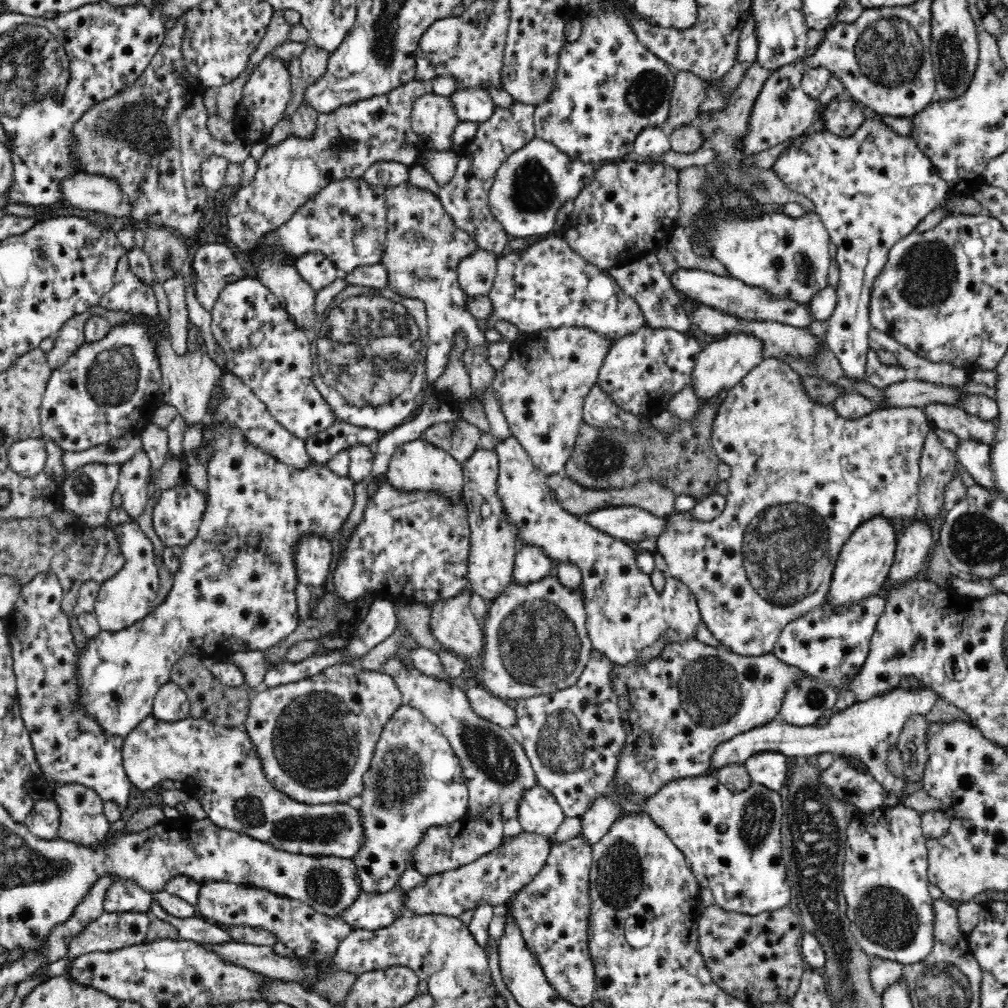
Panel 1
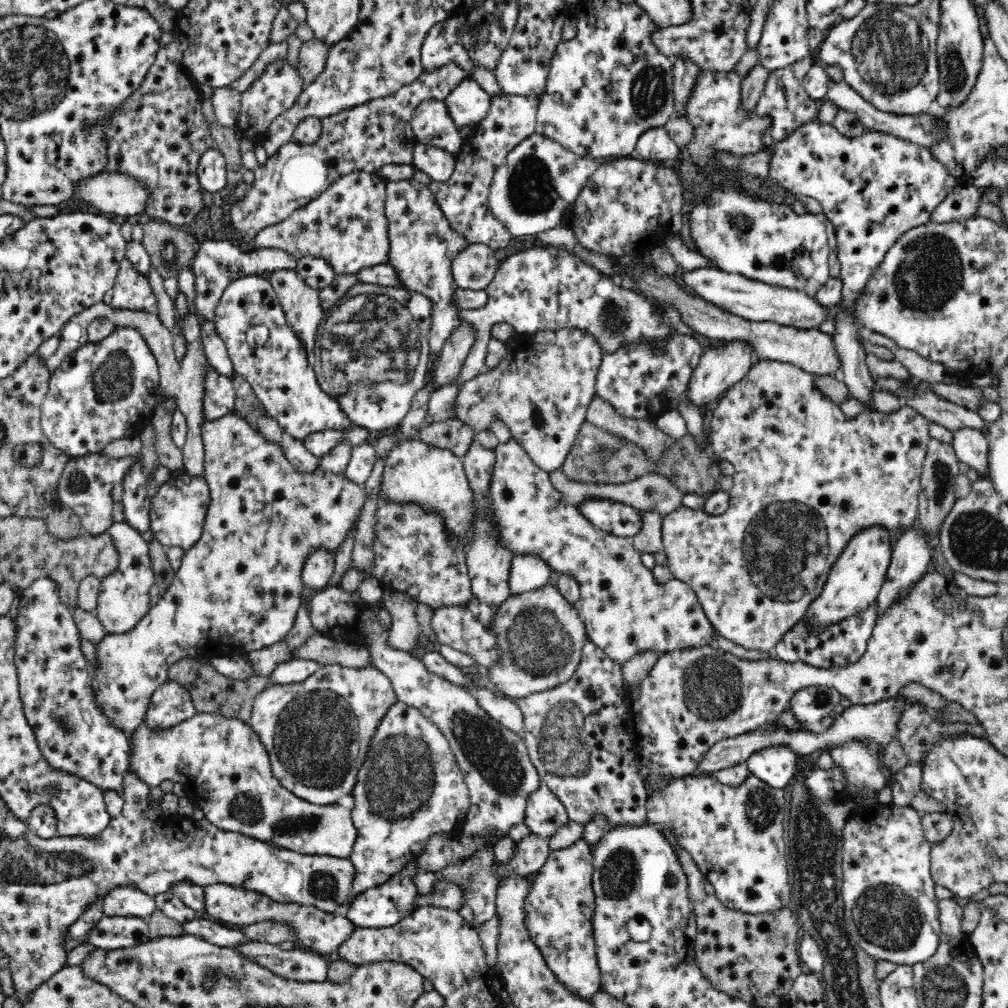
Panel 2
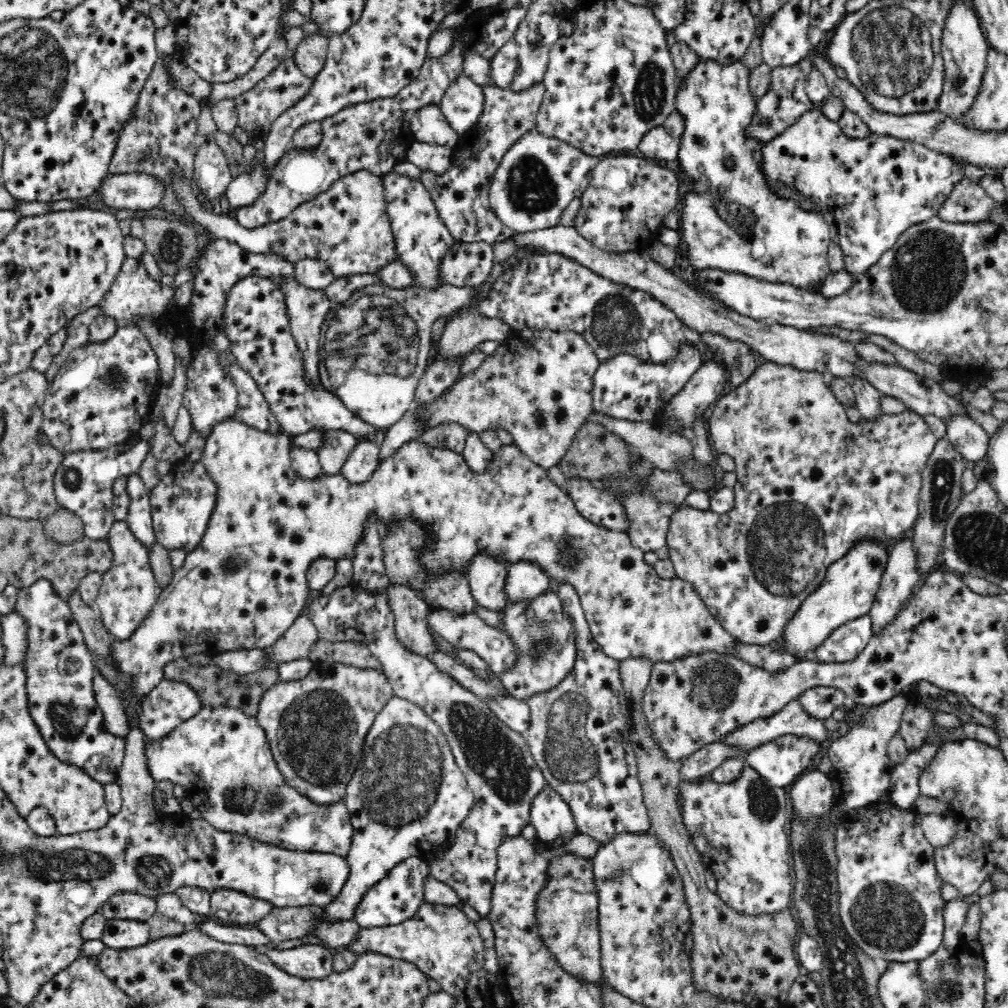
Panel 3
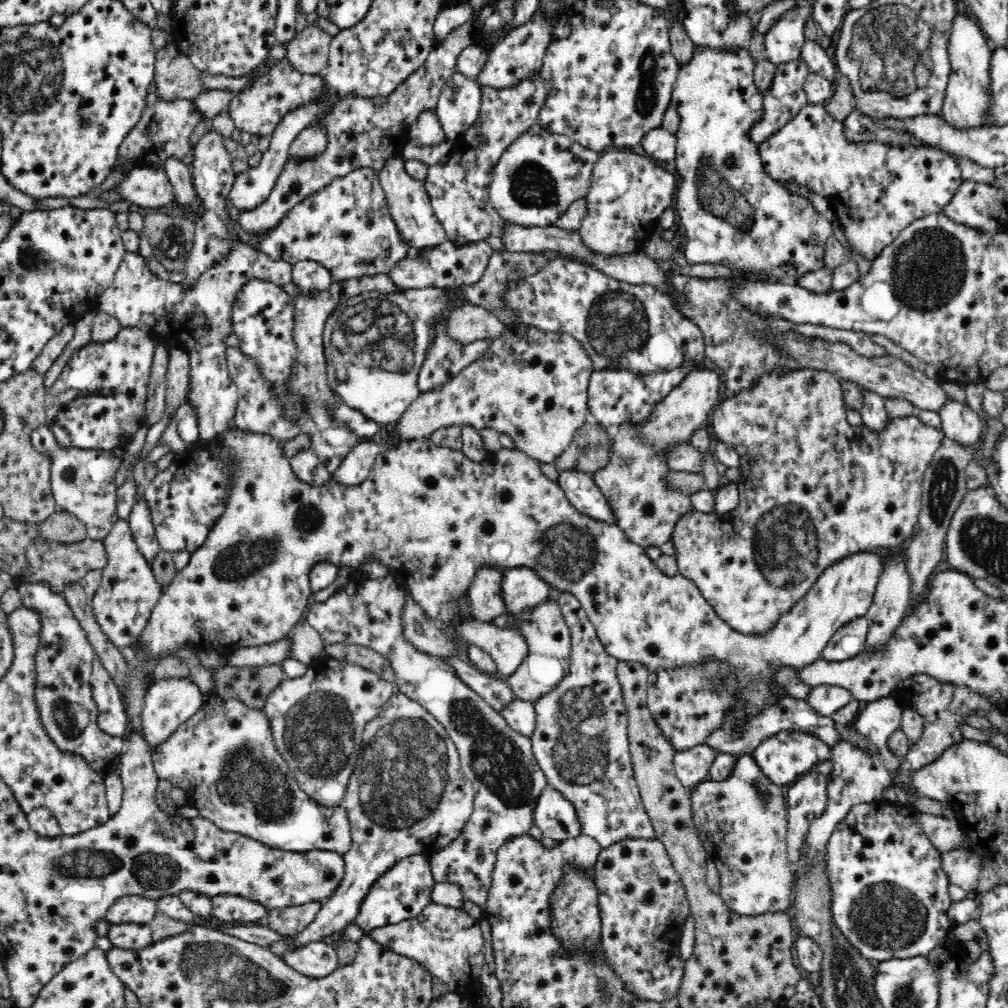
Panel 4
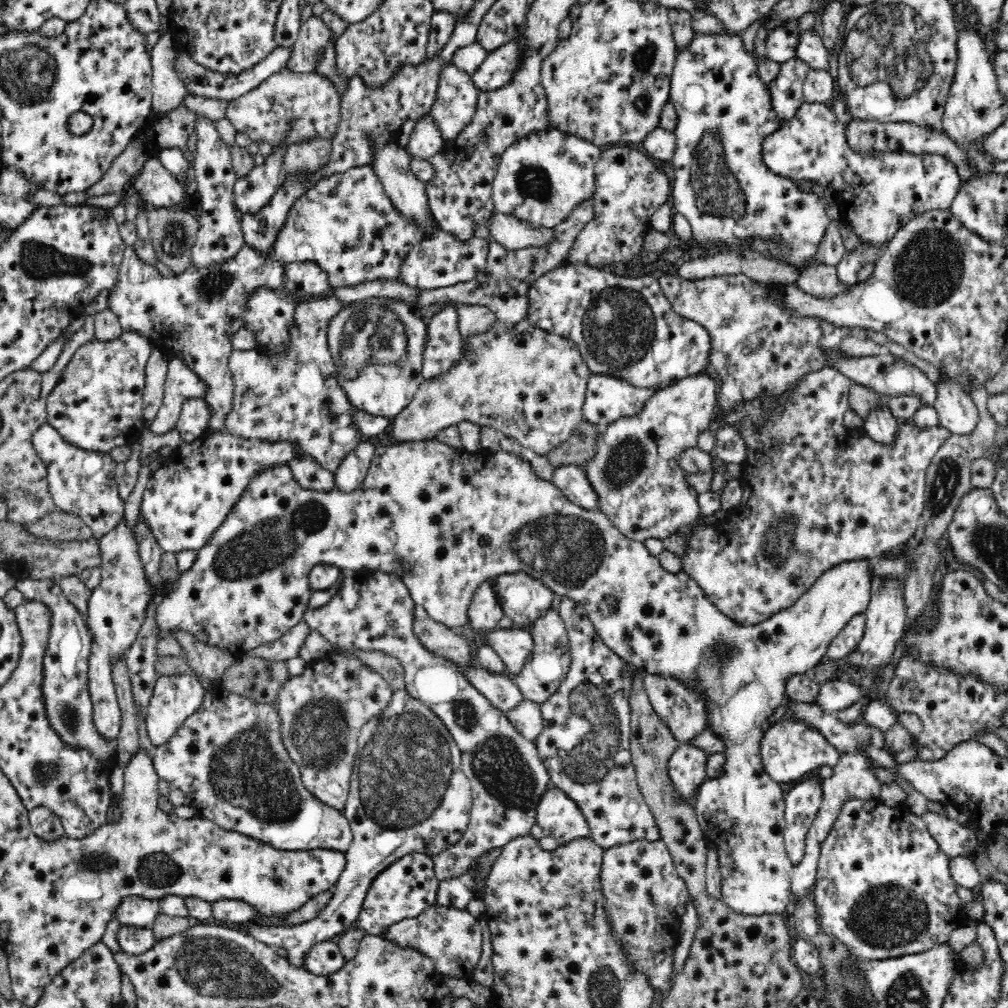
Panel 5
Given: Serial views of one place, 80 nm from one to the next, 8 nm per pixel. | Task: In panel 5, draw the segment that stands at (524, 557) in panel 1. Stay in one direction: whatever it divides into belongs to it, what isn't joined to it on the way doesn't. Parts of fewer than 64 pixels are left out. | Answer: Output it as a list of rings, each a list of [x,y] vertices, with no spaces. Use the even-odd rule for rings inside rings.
[[[527,573],[501,575],[492,581],[504,614],[519,627],[533,626],[552,608],[554,591]]]

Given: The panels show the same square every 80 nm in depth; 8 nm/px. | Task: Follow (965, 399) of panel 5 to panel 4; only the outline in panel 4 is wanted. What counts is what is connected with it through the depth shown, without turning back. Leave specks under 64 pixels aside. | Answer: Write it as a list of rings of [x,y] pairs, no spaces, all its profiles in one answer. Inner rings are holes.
[[[946,397],[937,410],[941,418],[941,430],[945,437],[967,445],[980,440],[982,424],[968,403]]]

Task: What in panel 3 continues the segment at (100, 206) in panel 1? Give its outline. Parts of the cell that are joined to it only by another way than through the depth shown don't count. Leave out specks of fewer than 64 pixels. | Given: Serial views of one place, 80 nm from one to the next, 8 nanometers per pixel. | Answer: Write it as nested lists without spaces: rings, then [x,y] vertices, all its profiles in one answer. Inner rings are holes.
[[[144,172],[109,174],[98,190],[101,203],[122,215],[136,210],[148,210],[162,204],[166,196],[166,183],[158,177]]]

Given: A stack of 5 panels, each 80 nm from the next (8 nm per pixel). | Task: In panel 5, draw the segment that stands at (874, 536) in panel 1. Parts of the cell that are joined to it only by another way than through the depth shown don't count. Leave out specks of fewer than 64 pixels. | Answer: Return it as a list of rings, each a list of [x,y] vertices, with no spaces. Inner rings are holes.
[[[438,440],[426,441],[398,441],[398,444],[388,446],[379,446],[375,444],[373,459],[369,466],[367,476],[362,484],[362,488],[352,490],[352,492],[340,492],[336,488],[330,492],[304,490],[296,479],[288,463],[280,464],[276,468],[266,468],[262,470],[250,484],[248,490],[238,504],[234,504],[232,512],[228,518],[222,522],[220,528],[214,532],[212,540],[206,546],[198,550],[198,558],[194,562],[188,573],[180,574],[177,583],[173,583],[171,590],[164,593],[164,602],[156,608],[156,619],[160,625],[159,638],[162,636],[171,636],[171,630],[174,627],[182,627],[186,631],[194,633],[198,640],[217,646],[222,650],[228,651],[239,657],[242,654],[250,654],[252,650],[263,646],[264,644],[272,644],[276,640],[282,638],[293,626],[303,621],[305,612],[309,609],[308,600],[312,594],[308,575],[314,566],[328,564],[338,569],[346,569],[347,571],[381,571],[400,577],[414,599],[417,605],[422,605],[430,617],[434,620],[442,621],[442,623],[454,628],[456,626],[466,626],[469,622],[468,608],[472,604],[472,598],[476,594],[478,588],[488,580],[496,579],[501,575],[510,575],[513,573],[527,573],[538,580],[541,580],[550,590],[553,590],[558,596],[569,598],[573,602],[582,604],[586,611],[587,617],[592,621],[596,631],[602,637],[602,640],[612,651],[618,653],[620,657],[626,661],[636,665],[643,674],[652,674],[661,676],[662,678],[673,678],[677,682],[681,682],[683,686],[693,690],[695,694],[699,694],[699,698],[703,700],[703,708],[707,716],[706,729],[710,730],[721,740],[723,744],[723,758],[725,761],[722,765],[720,776],[708,778],[698,790],[698,795],[694,802],[694,810],[698,819],[700,828],[704,833],[704,840],[707,845],[716,844],[718,846],[718,859],[720,859],[721,872],[721,901],[723,901],[731,911],[742,915],[780,915],[787,910],[787,905],[791,900],[791,872],[794,868],[792,859],[788,856],[785,844],[785,796],[787,787],[774,781],[769,773],[765,770],[762,763],[762,755],[760,755],[762,738],[766,734],[770,718],[774,714],[776,708],[780,708],[787,700],[786,684],[788,678],[796,676],[796,674],[809,673],[811,668],[820,661],[826,659],[827,648],[830,641],[838,636],[838,633],[850,622],[853,616],[858,613],[864,613],[867,609],[872,590],[869,584],[870,565],[869,560],[858,560],[857,562],[843,563],[840,566],[827,571],[820,576],[818,580],[805,592],[790,608],[779,610],[772,613],[769,617],[761,620],[759,623],[738,623],[732,617],[724,615],[720,609],[714,606],[712,601],[705,597],[702,587],[698,585],[694,577],[684,571],[678,574],[672,574],[668,570],[662,568],[660,560],[657,556],[652,555],[642,541],[632,540],[630,537],[622,534],[618,527],[608,518],[606,513],[599,508],[584,508],[574,504],[565,497],[565,494],[551,481],[546,482],[540,480],[531,469],[530,463],[526,462],[522,457],[518,457],[509,452],[490,451],[481,447],[476,452],[470,452],[462,447],[452,447]]]

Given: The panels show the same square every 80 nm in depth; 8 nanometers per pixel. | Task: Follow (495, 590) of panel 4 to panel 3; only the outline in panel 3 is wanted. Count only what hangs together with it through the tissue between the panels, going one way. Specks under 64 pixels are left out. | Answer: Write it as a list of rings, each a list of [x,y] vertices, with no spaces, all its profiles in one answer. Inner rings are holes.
[[[478,554],[466,575],[477,611],[504,611],[508,602],[504,590],[507,565],[487,554]]]

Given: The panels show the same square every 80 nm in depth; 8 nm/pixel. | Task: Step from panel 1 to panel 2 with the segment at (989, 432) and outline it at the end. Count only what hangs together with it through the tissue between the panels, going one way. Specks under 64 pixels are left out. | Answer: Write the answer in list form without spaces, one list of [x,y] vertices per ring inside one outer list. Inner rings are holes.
[[[888,375],[887,377],[873,376],[873,378],[880,390],[888,391],[900,397],[904,406],[913,408],[918,414],[921,414],[928,420],[935,420],[937,424],[948,428],[951,432],[954,432],[954,430],[958,428],[964,428],[964,426],[978,428],[981,431],[988,427],[988,424],[986,424],[978,412],[960,406],[936,393],[936,391],[932,389],[932,383],[930,381],[919,380],[912,376],[908,376],[906,379],[892,375]]]

